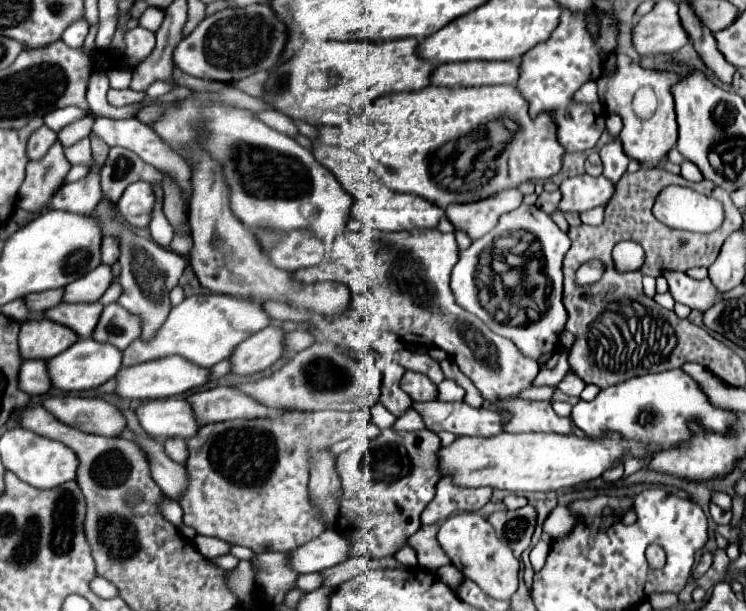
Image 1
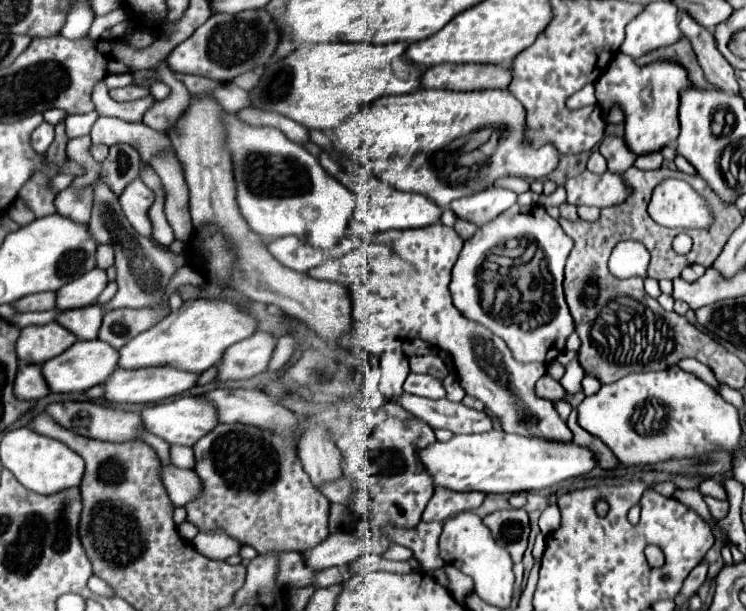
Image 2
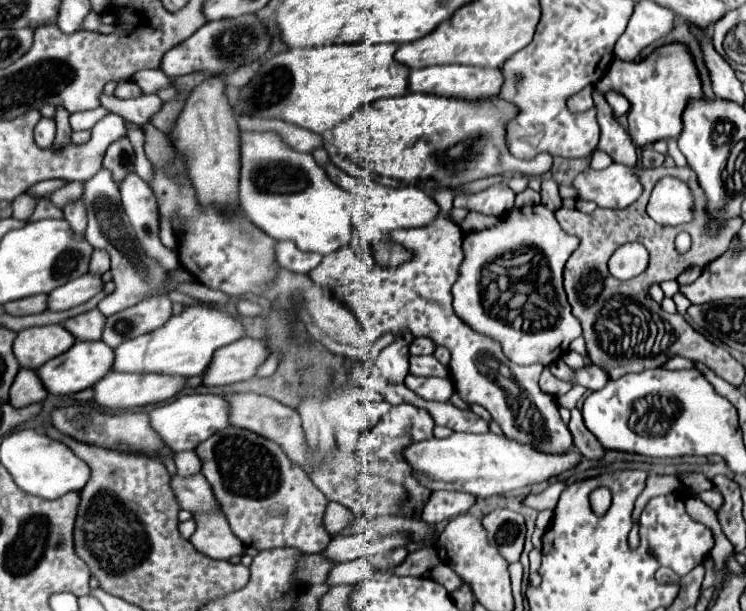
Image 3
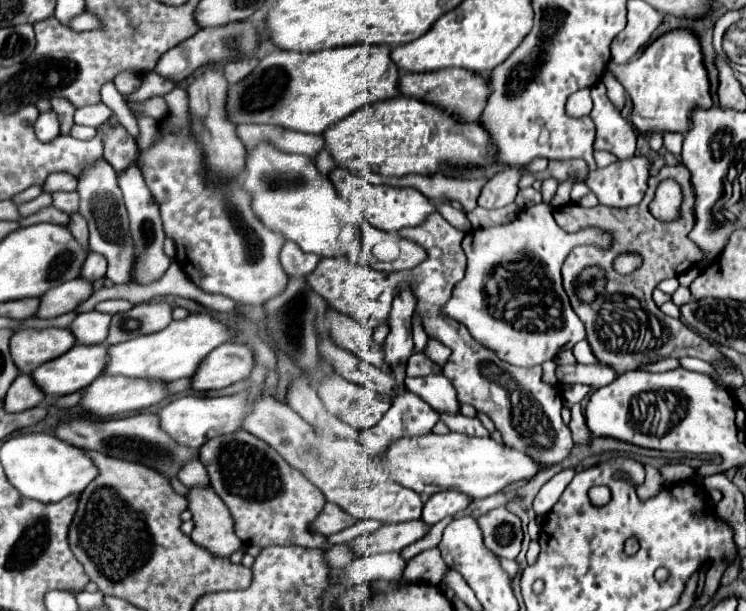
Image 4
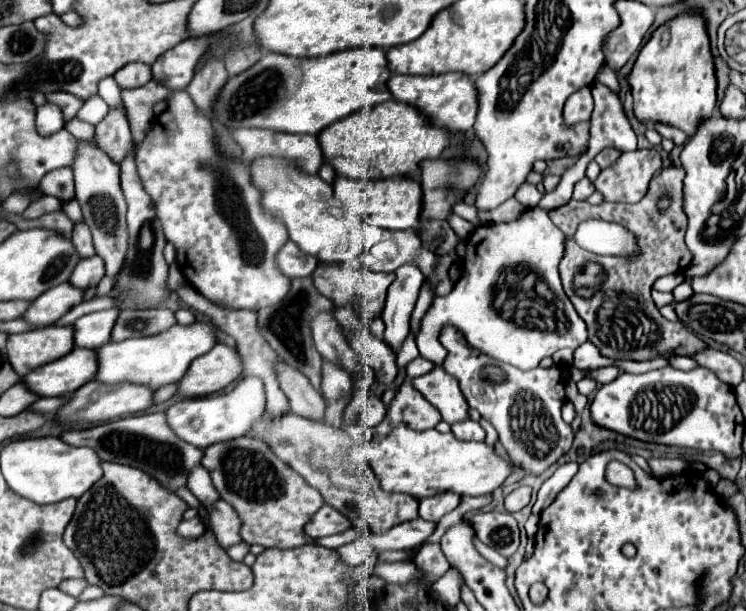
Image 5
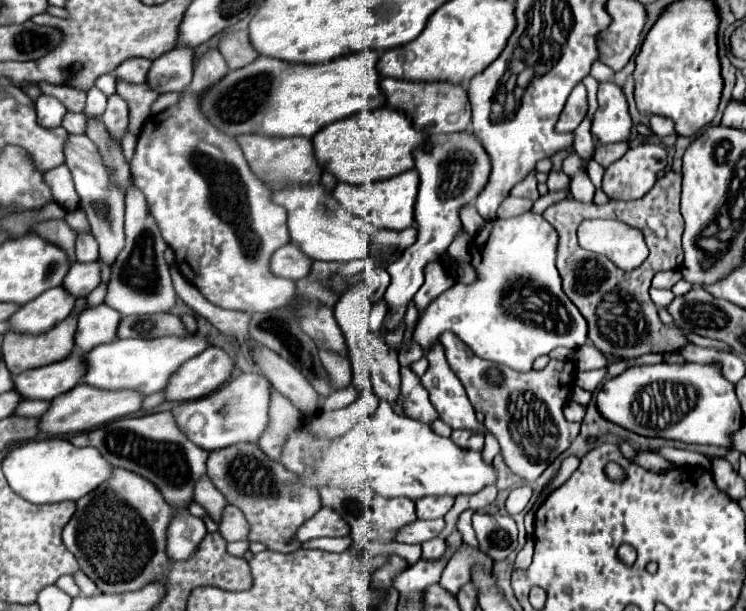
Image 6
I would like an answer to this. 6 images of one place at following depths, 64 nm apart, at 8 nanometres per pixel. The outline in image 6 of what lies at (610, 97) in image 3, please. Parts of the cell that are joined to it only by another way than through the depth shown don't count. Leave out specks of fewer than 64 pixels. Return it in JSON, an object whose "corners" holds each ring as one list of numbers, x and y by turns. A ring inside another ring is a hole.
{"corners":[[596,60,594,64,592,64,592,72,590,72,598,82,614,82,612,78,614,78,614,72,608,68,608,66,604,66,600,60]]}

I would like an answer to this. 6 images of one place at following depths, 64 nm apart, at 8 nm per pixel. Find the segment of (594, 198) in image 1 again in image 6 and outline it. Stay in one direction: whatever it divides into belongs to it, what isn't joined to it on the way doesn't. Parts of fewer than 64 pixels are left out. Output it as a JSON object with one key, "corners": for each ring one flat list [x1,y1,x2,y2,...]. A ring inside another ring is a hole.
{"corners":[[640,142,636,146,630,146,630,150,610,164,606,168,604,180,602,180,602,190,612,198,612,200,638,200,642,198,658,180,658,174,666,168,668,164,668,154,662,144,656,142]]}

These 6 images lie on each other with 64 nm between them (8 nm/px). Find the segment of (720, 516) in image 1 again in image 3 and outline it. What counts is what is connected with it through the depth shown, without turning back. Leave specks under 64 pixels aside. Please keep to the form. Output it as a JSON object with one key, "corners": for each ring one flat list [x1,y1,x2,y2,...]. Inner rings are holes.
{"corners":[[716,489,704,491,699,494,699,497,714,511,718,511,724,502,723,496]]}

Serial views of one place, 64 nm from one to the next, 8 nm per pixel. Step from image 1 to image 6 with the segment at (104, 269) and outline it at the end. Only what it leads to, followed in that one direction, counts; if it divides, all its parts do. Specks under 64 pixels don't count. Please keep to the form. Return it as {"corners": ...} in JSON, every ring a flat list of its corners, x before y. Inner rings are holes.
{"corners":[[62,286,50,288,28,304,20,306,10,318,8,326,14,334,40,334,62,322,74,306,74,298]]}

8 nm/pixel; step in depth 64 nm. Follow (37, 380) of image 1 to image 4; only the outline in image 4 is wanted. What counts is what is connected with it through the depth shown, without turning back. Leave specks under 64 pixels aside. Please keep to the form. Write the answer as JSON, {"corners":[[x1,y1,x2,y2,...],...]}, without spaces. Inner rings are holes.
{"corners":[[20,374,6,392,4,410,6,412,24,412,24,410,34,408,40,402,44,402,44,398,46,398,44,392,40,392,36,388,36,384,32,384,32,378]]}

